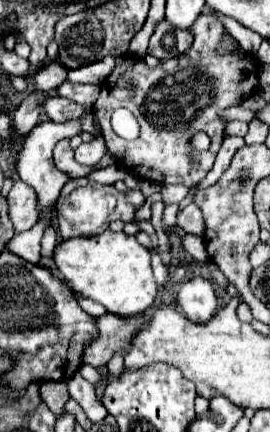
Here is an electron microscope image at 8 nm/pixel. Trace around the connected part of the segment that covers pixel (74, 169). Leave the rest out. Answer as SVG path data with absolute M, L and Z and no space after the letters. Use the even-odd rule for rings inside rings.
M60 140L60 142L56 144L56 148L54 148L54 164L56 164L60 170L68 172L72 178L86 176L88 172L94 170L94 168L90 168L90 166L82 166L82 164L76 162L74 150L70 148L70 140Z

